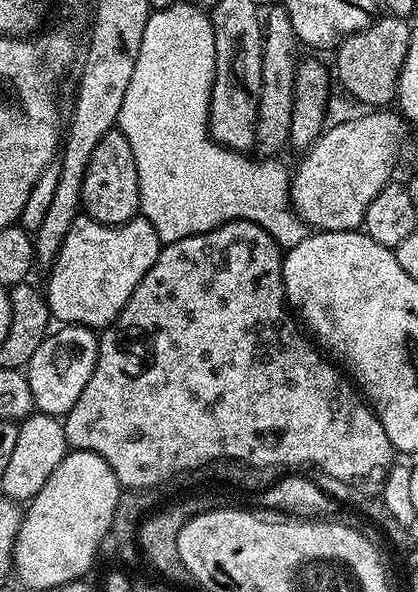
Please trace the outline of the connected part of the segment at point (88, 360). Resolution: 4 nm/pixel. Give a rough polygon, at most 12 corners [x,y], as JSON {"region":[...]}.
{"region":[[61,324],[27,377],[34,407],[63,416],[95,372],[98,331]]}

